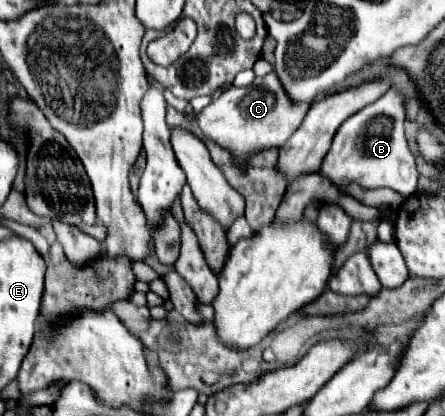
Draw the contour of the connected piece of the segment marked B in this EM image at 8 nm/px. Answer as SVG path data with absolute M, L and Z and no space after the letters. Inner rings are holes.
M389 89L383 97L363 107L359 113L351 115L337 129L319 173L339 189L357 183L361 189L391 187L404 197L413 195L417 191L419 173L415 165L415 155L411 153L403 133L403 121L403 97L397 91Z

